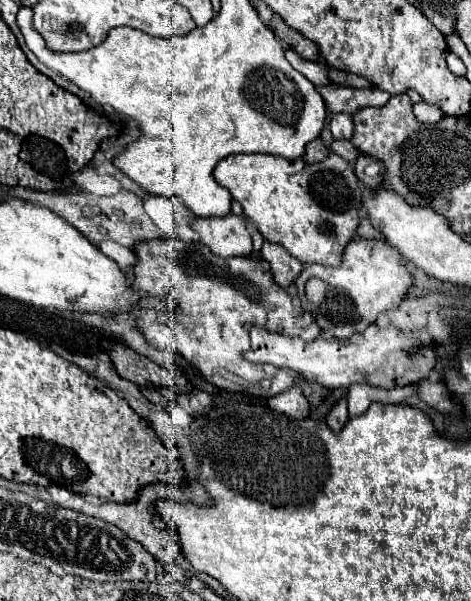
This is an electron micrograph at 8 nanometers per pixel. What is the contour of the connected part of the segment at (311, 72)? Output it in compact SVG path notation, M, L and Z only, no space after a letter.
M286 47L286 59L288 59L288 63L296 69L296 71L300 71L310 83L314 83L316 87L320 87L320 85L330 85L332 81L330 81L330 77L328 77L328 67L326 65L322 65L322 63L316 63L316 61L306 61L306 59L302 59L296 51L292 51L290 47Z

